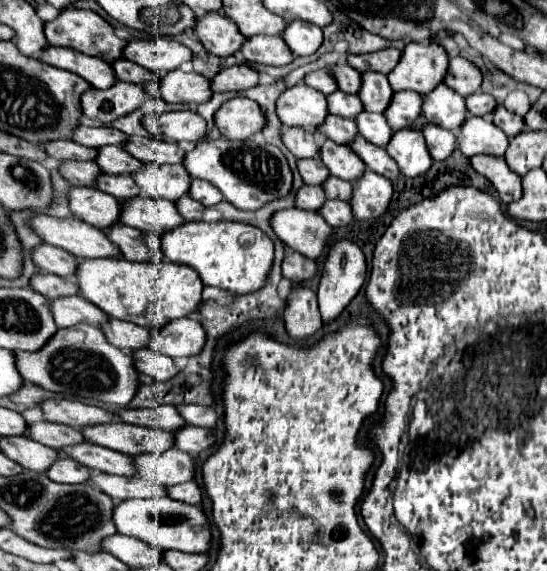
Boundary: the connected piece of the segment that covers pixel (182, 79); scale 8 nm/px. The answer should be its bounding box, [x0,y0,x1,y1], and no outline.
[145,70,213,104]

